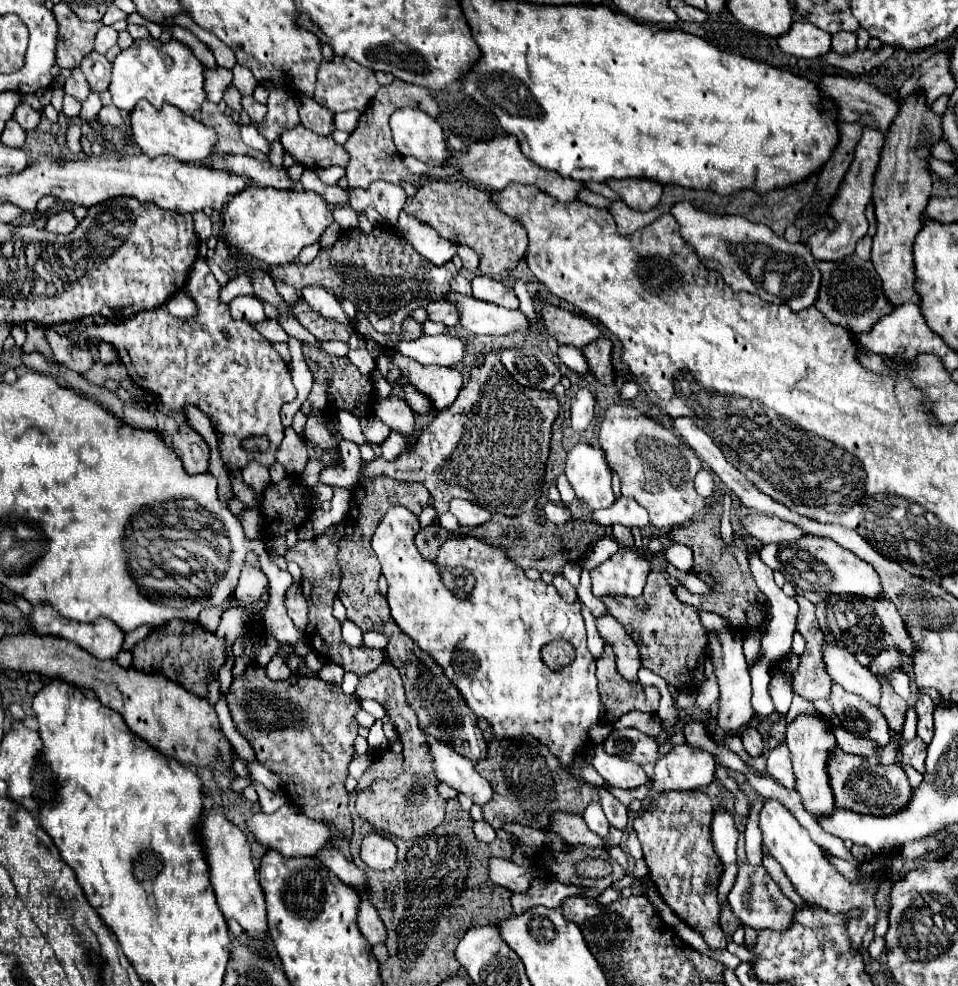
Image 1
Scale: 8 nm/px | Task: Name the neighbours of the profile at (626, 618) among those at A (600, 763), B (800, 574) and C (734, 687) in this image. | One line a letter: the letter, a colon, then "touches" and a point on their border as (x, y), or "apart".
A: apart
B: apart
C: touches (707, 642)

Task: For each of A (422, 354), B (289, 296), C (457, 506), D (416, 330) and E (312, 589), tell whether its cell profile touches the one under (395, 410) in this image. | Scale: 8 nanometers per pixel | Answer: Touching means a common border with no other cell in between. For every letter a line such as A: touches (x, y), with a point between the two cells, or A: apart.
A: apart
B: apart
C: apart
D: apart
E: apart

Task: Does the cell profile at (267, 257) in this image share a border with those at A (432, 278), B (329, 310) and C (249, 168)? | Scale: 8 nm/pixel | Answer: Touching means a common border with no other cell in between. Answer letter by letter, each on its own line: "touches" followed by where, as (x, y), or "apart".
A: touches (280, 265)
B: apart
C: touches (274, 187)

